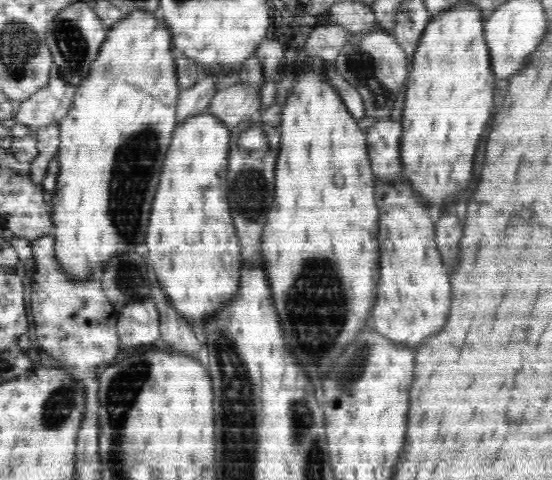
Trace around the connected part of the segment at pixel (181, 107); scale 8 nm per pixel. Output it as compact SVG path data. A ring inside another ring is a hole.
M200 76L199 80L189 88L180 90L176 105L176 119L183 122L196 114L208 110L212 97L216 95L216 76Z

